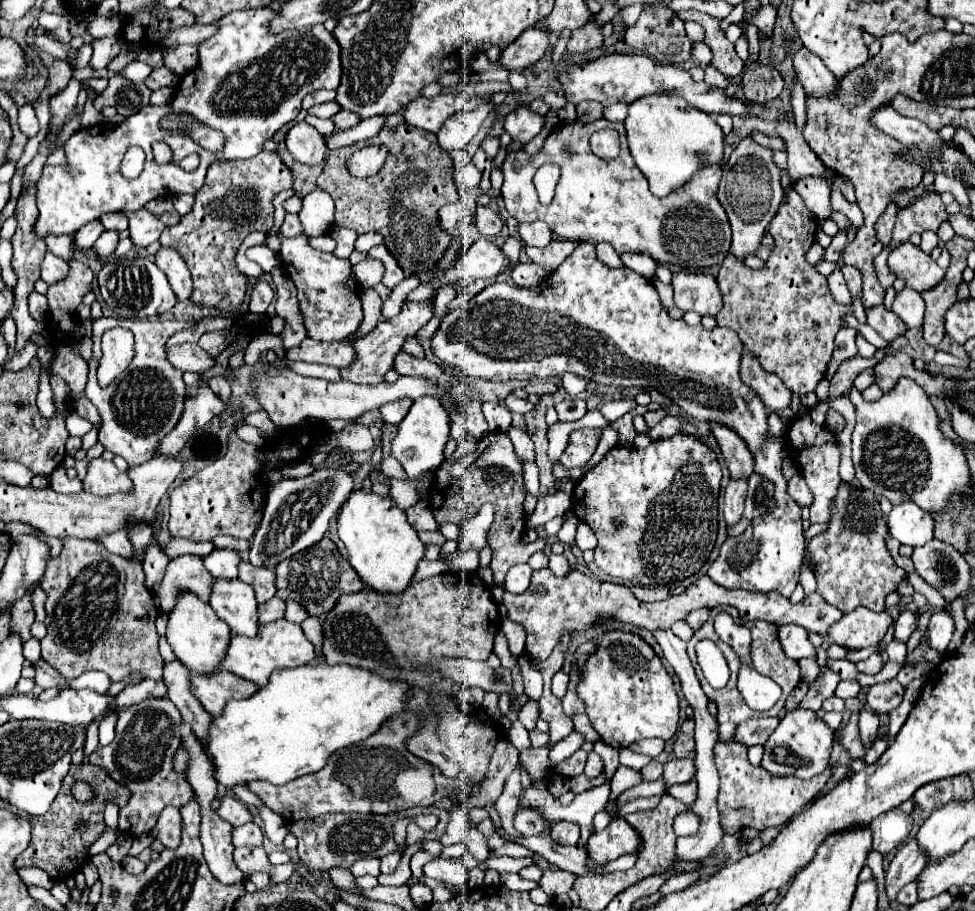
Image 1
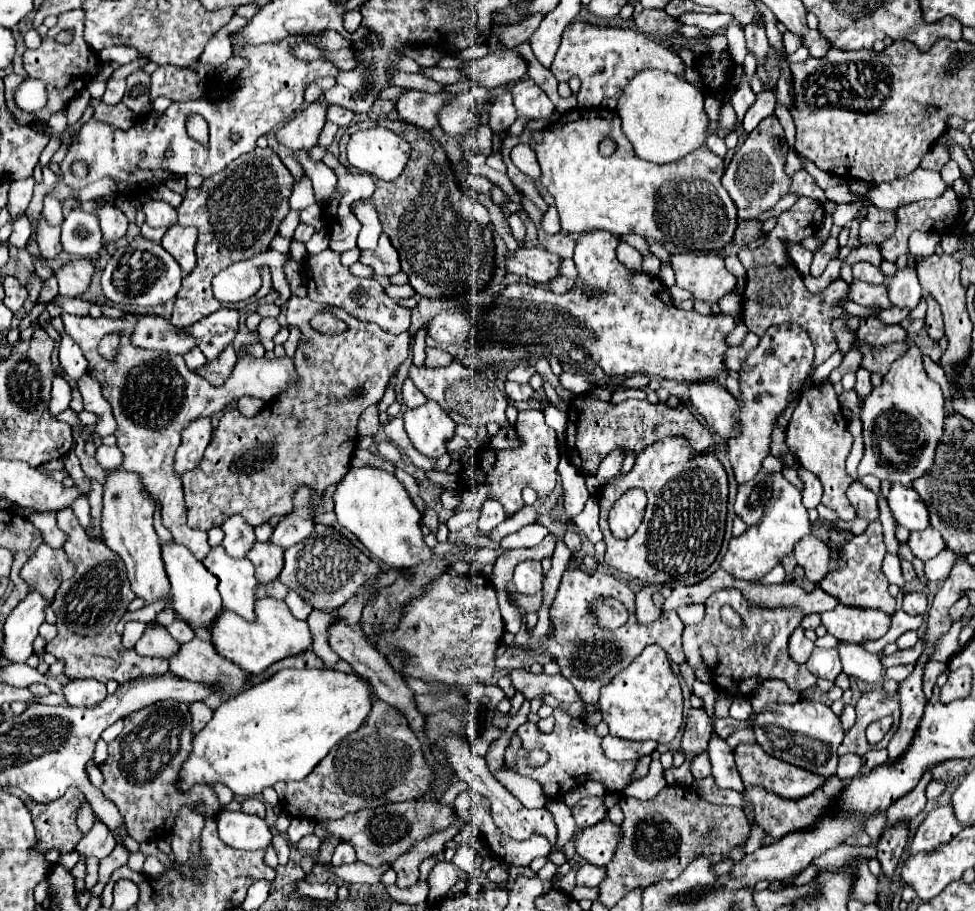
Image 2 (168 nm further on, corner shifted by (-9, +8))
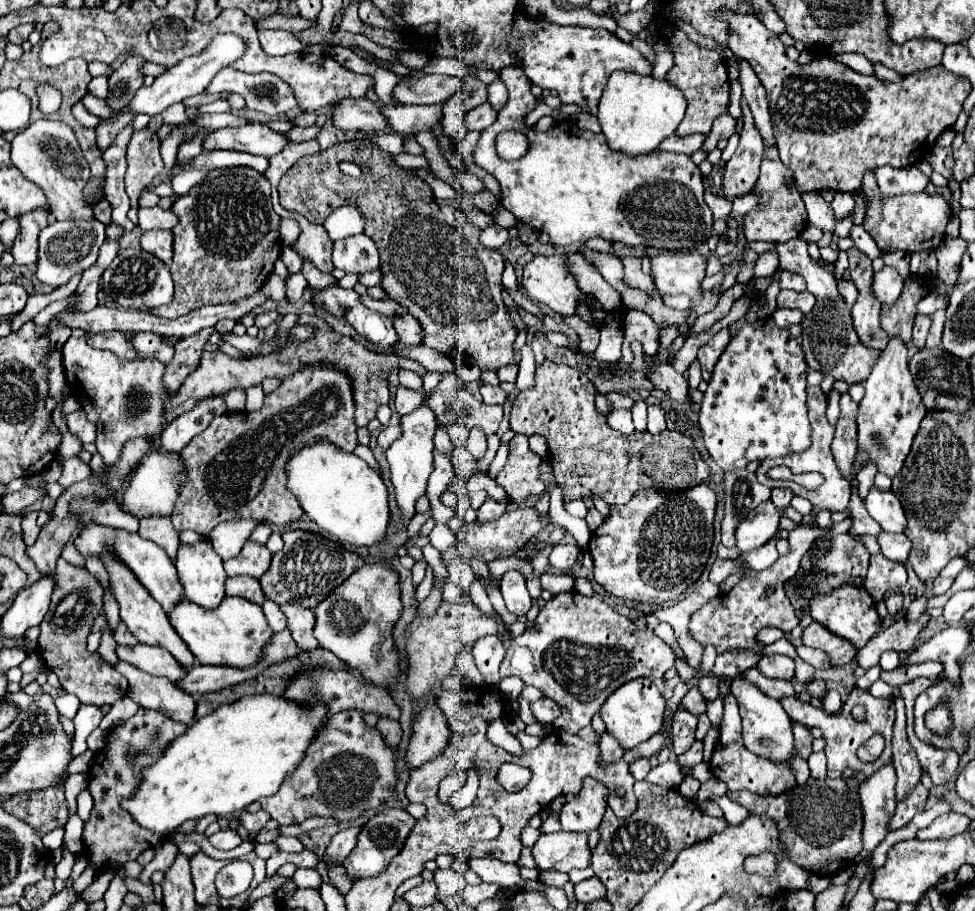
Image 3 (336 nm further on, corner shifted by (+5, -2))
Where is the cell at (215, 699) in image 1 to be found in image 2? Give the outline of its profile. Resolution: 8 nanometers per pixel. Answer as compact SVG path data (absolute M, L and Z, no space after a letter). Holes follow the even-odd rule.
M195 637L189 643L183 643L175 655L167 657L167 663L169 663L169 671L173 671L175 675L179 675L183 679L217 685L223 701L229 699L231 695L237 695L237 693L241 693L241 691L247 689L247 675L235 663L231 663L231 661L223 659L221 655L217 655L213 643L205 641L201 637Z

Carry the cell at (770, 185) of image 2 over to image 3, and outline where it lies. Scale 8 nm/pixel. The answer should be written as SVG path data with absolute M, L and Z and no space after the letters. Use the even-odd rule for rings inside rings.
M745 99L743 107L743 131L735 155L725 163L723 169L723 197L733 201L735 197L749 195L759 179L759 167L763 161L763 139L755 127L753 115Z

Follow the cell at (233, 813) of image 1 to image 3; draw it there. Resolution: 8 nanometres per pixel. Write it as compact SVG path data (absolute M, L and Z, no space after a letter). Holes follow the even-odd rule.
M243 811L243 813L239 815L239 821L241 821L241 825L243 825L249 833L255 833L255 831L263 829L263 825L269 821L269 813L265 813L265 811L257 811L257 813Z

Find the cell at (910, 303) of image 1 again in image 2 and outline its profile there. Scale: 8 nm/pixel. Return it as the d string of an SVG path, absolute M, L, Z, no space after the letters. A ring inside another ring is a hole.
M907 265L905 269L897 269L895 275L885 277L883 283L887 287L887 295L891 297L891 305L899 309L905 309L905 307L913 309L919 305L921 287L913 265Z

